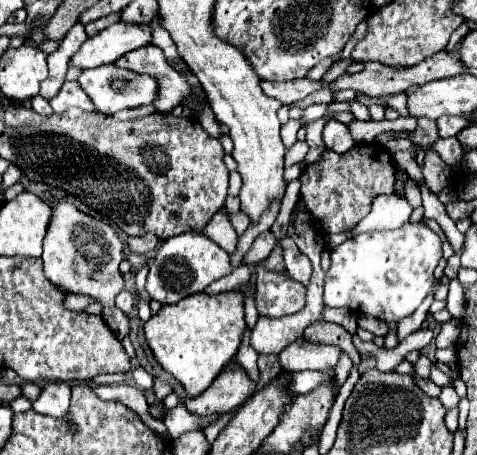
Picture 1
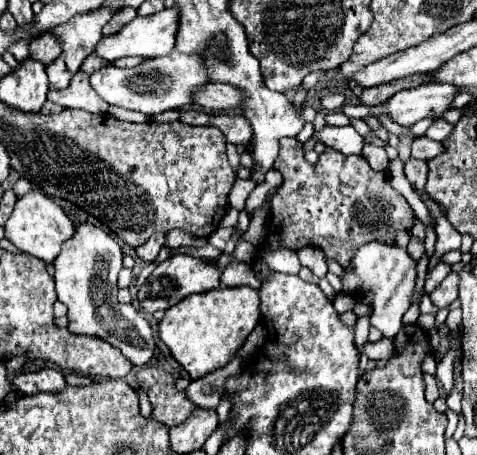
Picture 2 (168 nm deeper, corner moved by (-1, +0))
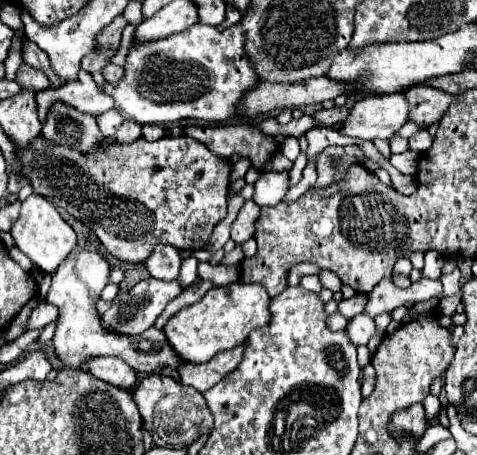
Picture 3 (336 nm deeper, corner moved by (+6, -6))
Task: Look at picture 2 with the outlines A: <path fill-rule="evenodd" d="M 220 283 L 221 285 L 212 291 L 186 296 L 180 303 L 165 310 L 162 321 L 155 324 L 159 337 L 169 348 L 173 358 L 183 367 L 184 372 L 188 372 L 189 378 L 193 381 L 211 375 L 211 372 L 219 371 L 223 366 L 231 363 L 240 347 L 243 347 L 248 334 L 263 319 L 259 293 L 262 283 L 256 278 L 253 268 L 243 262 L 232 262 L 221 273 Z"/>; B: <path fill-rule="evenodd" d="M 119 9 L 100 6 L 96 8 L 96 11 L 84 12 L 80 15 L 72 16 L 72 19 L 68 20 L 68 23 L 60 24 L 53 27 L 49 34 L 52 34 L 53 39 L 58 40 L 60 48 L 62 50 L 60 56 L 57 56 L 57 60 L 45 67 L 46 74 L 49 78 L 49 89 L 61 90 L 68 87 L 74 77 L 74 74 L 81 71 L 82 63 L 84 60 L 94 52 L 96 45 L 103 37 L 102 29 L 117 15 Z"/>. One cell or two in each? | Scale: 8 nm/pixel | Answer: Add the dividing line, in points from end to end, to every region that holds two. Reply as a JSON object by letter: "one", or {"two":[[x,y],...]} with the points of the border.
{"A":{"two":[[221,285],[234,286],[244,284],[258,289]]},"B":"one"}

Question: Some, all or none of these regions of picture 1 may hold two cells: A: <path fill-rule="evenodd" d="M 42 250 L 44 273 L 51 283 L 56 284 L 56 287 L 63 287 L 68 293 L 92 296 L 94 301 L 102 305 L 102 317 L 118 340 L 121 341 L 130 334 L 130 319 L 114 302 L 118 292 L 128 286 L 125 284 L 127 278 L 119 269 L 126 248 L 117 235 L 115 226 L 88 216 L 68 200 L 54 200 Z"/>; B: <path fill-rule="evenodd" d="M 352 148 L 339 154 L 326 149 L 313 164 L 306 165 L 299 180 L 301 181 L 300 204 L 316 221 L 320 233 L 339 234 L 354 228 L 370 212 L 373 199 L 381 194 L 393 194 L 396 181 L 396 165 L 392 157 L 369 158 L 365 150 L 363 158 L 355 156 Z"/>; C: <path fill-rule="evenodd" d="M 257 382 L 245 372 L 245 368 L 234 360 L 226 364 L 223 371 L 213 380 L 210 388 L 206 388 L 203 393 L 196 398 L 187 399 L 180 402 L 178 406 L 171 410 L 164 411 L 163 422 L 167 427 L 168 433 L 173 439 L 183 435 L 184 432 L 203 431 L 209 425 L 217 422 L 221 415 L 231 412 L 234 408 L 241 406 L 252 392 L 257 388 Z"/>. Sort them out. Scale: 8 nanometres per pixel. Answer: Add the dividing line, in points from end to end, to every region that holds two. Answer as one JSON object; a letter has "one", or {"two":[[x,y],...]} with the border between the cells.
{"A":"one","B":"one","C":{"two":[[184,402],[191,411],[201,415],[212,412],[222,414]]}}

